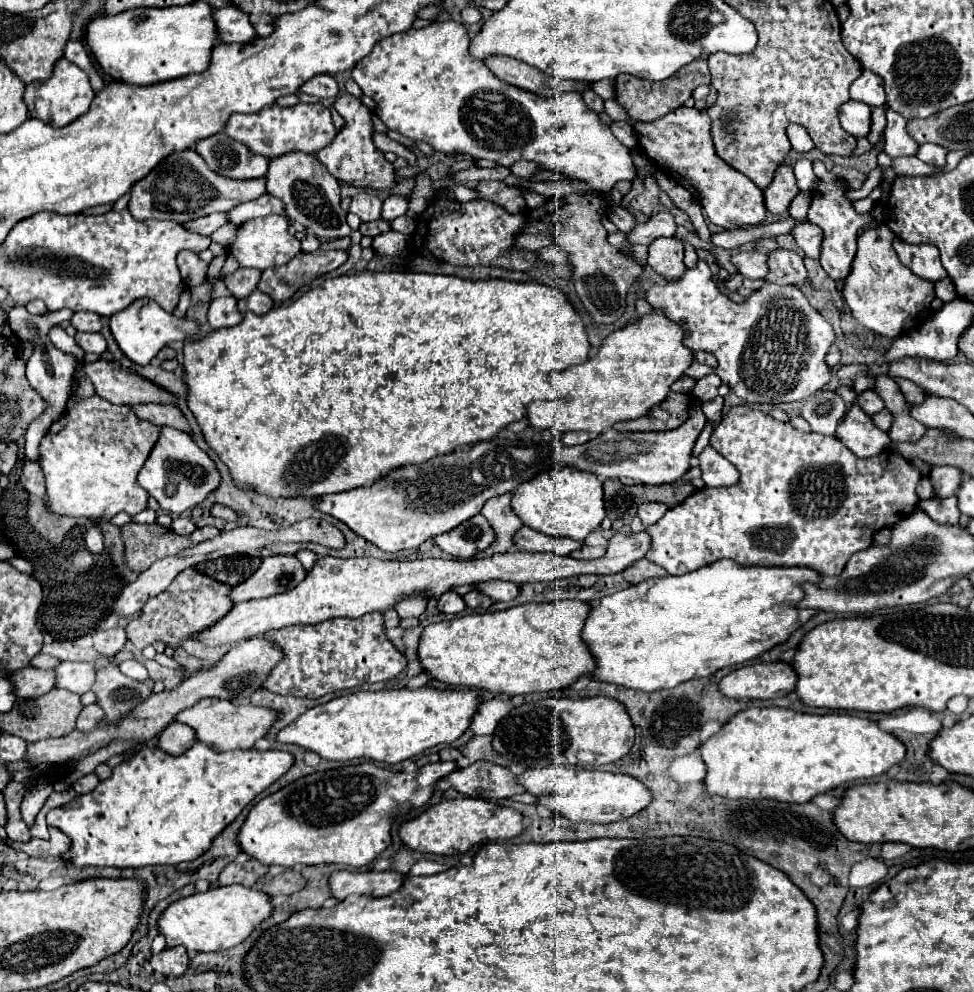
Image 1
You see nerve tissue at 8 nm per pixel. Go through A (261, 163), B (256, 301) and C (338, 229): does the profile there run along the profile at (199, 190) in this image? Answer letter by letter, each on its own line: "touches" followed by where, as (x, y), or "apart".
A: touches (222, 175)
B: apart
C: touches (265, 185)

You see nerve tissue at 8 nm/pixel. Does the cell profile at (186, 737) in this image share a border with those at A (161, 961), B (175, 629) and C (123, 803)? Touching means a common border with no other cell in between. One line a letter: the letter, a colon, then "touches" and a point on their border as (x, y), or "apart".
A: apart
B: apart
C: touches (175, 755)

